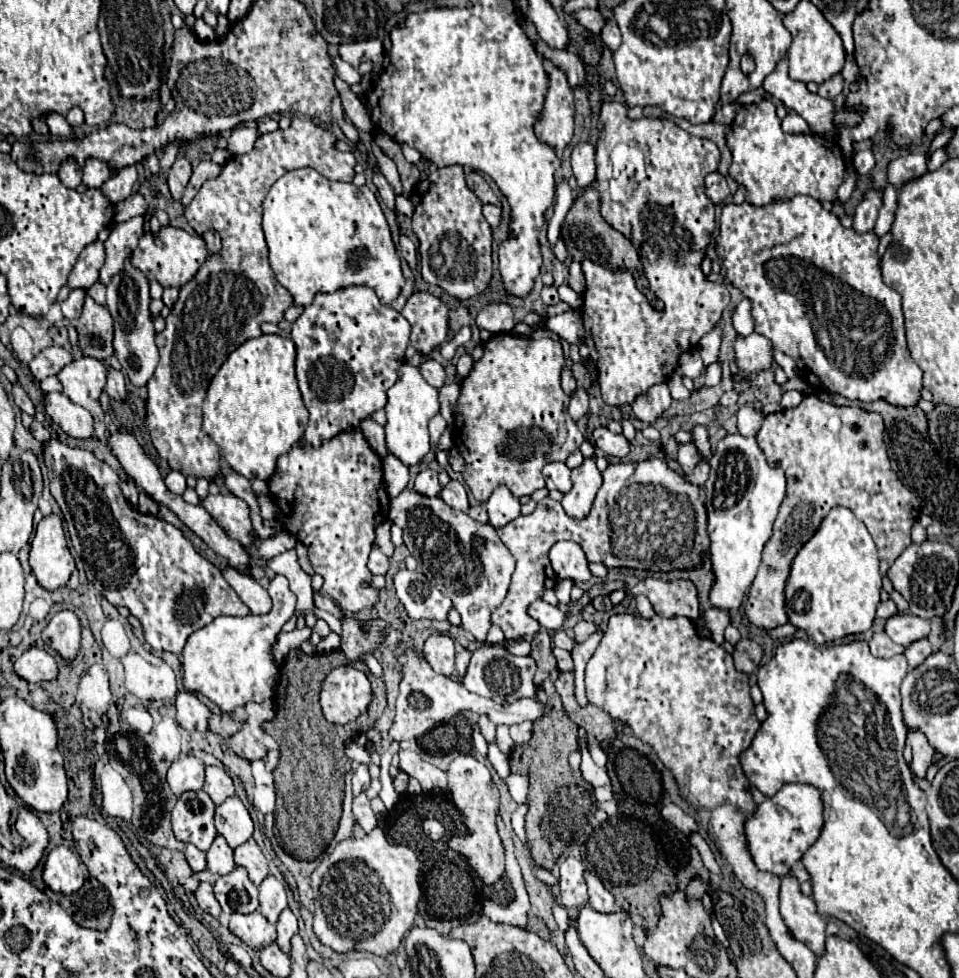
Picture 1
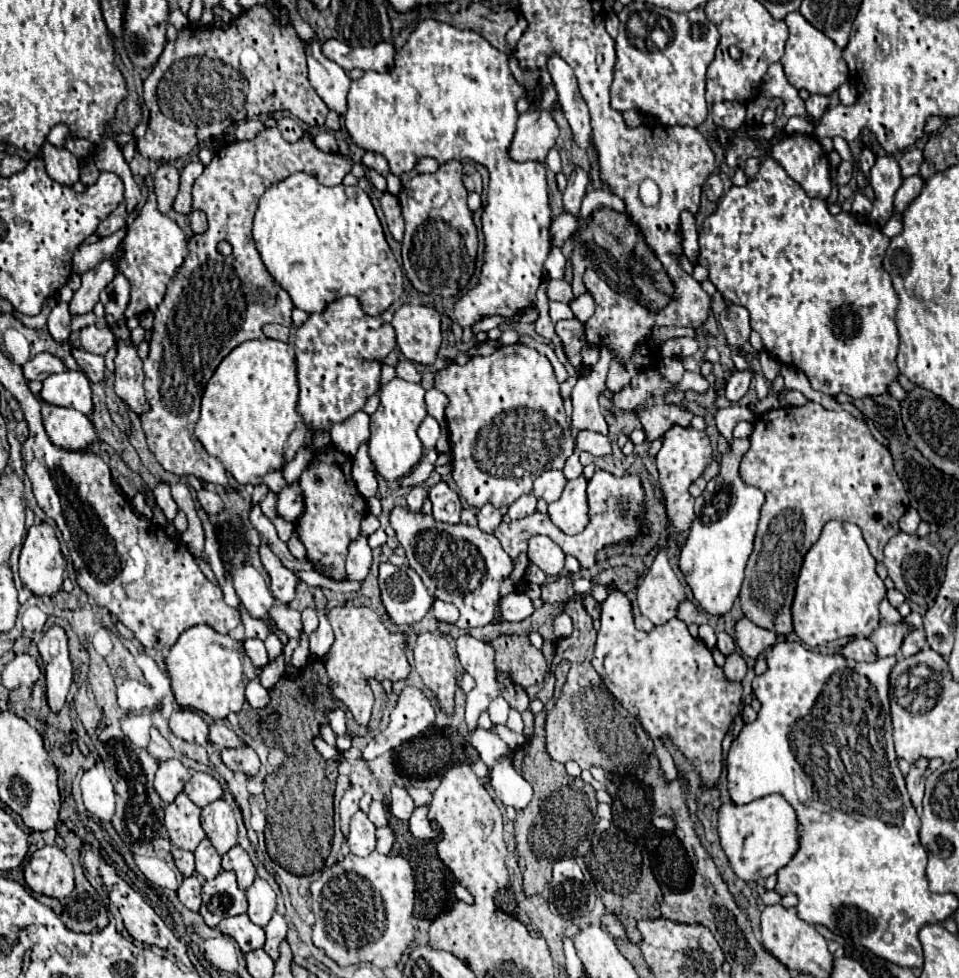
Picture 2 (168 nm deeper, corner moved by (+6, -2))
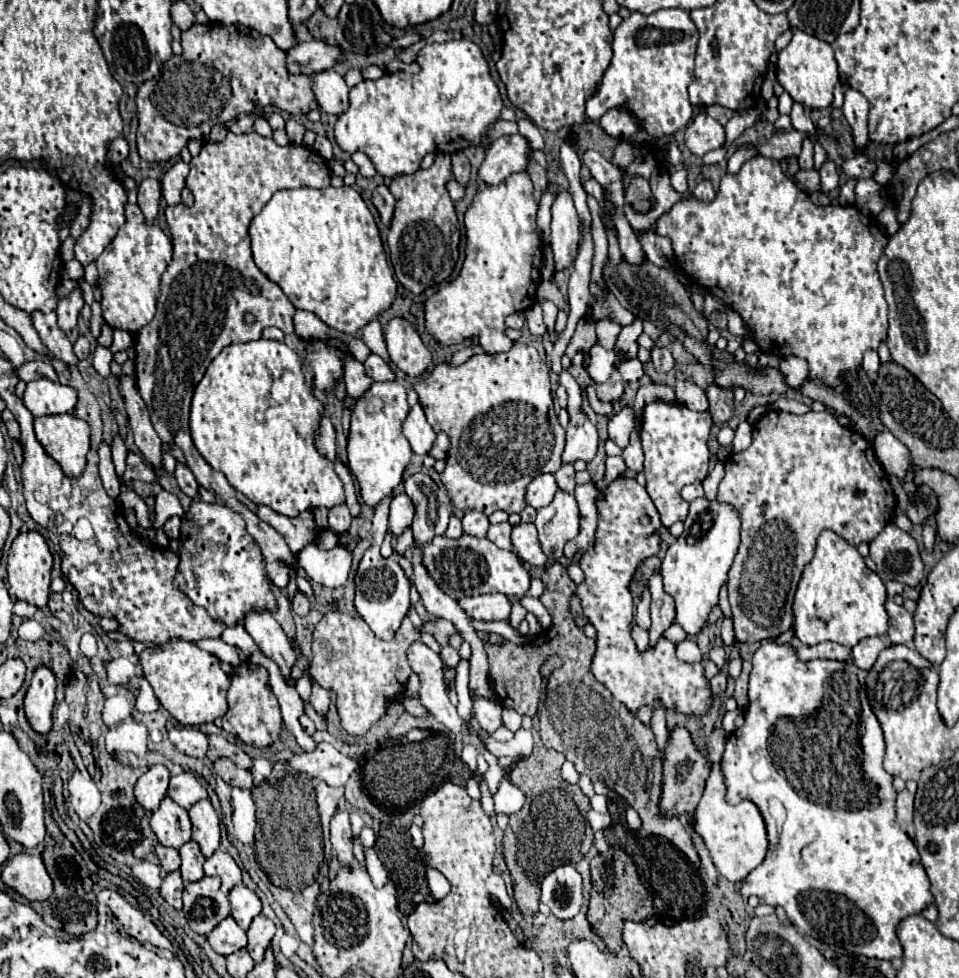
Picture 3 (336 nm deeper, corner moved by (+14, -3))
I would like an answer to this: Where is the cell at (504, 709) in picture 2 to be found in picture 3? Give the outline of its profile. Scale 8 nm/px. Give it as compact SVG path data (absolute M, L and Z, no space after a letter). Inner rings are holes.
M473 698L473 714L479 722L479 726L487 732L495 732L501 726L501 706L497 702L491 702L487 698Z

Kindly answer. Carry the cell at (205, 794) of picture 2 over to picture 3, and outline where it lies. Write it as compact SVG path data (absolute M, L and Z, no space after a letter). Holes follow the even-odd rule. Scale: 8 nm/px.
M183 772L183 774L171 778L167 796L173 798L179 806L183 806L183 808L189 810L195 802L207 798L207 790L205 790L205 786L195 778L193 772Z

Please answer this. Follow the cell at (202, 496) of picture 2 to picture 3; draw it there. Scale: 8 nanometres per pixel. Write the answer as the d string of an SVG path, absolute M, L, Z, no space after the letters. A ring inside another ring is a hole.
M177 464L177 470L175 470L175 480L177 480L177 484L179 484L179 488L189 496L189 498L197 498L197 488L199 488L199 484L197 484L197 480L195 480L195 476L191 474L191 470L187 468L187 466L183 466L183 464Z

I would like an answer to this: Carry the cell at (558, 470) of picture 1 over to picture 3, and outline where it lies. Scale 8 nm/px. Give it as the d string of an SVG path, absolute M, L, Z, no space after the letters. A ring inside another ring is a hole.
M539 474L527 486L527 504L533 508L543 508L545 504L551 504L555 492L557 484L553 474Z

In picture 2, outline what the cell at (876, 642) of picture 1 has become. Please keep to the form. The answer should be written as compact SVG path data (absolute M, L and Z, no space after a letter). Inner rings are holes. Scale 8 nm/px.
M855 639L847 643L845 647L839 649L839 655L843 655L845 659L855 659L855 661L875 661L877 659L875 647L869 639Z

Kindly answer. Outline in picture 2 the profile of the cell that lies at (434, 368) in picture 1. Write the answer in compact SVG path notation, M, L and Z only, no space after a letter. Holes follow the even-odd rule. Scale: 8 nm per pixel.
M401 359L397 365L395 365L395 373L399 379L405 379L405 381L413 381L413 383L419 383L421 381L421 373L415 369L415 365L407 359Z

